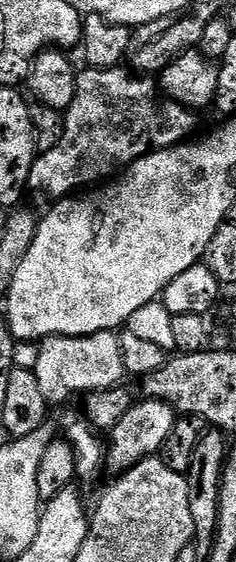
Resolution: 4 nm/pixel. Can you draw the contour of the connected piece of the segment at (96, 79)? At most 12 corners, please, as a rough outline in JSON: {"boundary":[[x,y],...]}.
{"boundary":[[125,68],[78,73],[28,189],[60,200],[179,146],[198,115]]}

